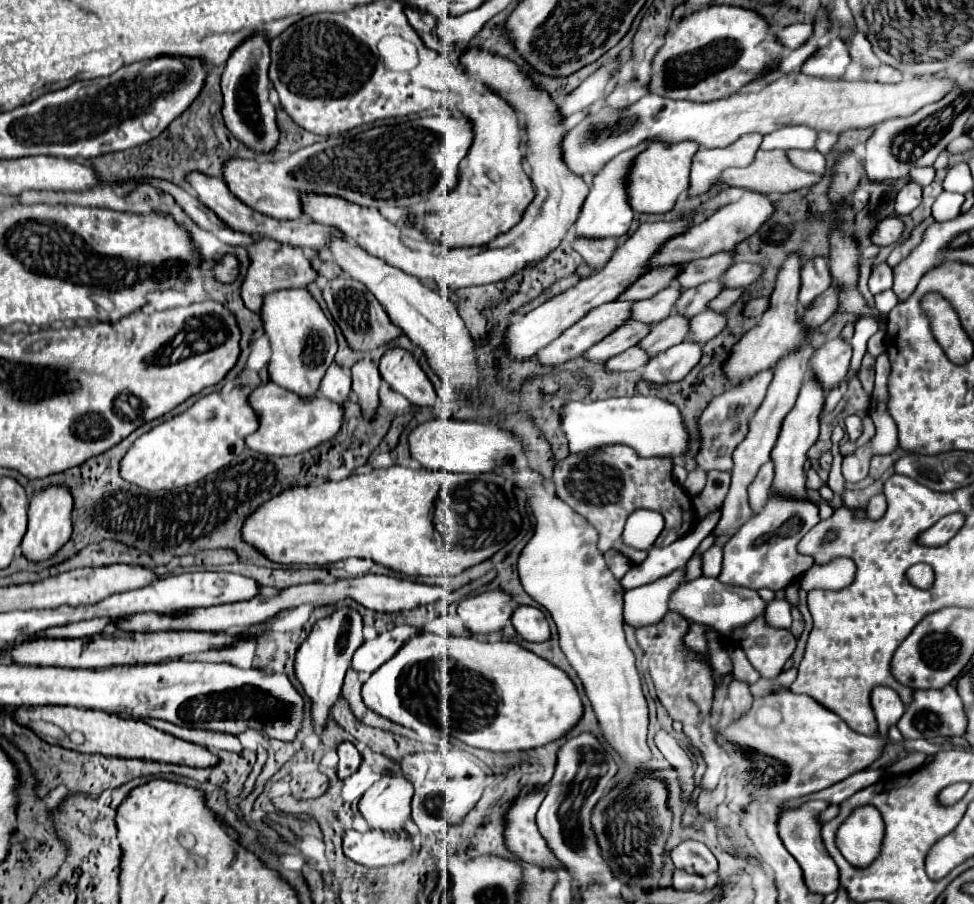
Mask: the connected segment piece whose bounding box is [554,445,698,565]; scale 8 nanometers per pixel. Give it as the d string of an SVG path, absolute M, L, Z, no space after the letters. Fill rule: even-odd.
M612 445L598 449L596 453L568 455L566 459L558 461L554 469L554 485L558 497L596 527L600 535L598 549L602 553L614 549L626 555L634 565L638 565L646 559L648 553L632 549L622 541L622 529L632 511L648 507L664 515L666 527L656 539L654 543L656 547L668 547L674 541L682 539L698 521L692 497L672 479L672 467L674 467L672 459L664 457L642 459L634 449L626 445Z

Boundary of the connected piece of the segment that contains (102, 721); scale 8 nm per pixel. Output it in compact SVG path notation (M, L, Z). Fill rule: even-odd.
M34 707L34 709L18 709L14 713L16 721L20 725L32 727L36 721L50 721L64 729L66 735L72 731L84 733L84 747L90 747L86 751L100 753L100 755L114 755L114 757L138 757L138 759L150 759L150 761L162 761L162 763L176 763L176 765L188 765L188 767L212 767L218 763L216 755L210 753L204 747L198 747L194 743L188 743L184 739L178 739L174 735L168 735L164 731L158 731L156 727L148 725L142 719L132 717L120 717L106 711L96 709L78 709L78 707Z

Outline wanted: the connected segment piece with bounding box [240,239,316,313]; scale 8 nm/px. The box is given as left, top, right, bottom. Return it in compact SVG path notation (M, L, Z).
M258 239L252 245L248 245L248 257L250 257L250 267L246 279L240 285L240 297L244 305L254 313L260 311L262 297L266 293L290 287L306 287L310 281L316 279L316 271L310 267L310 261L302 249L294 249L290 245L282 245L272 239Z

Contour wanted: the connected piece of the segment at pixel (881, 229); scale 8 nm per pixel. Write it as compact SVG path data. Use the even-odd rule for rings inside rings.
M896 217L882 219L882 221L878 221L878 225L874 227L874 231L870 233L870 243L878 245L878 247L896 243L896 241L900 239L902 229L904 229L904 225L902 225L900 219L896 219Z

